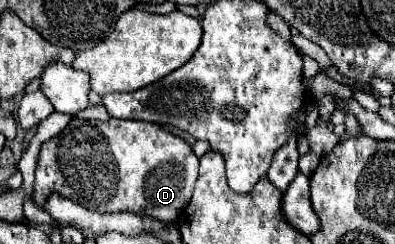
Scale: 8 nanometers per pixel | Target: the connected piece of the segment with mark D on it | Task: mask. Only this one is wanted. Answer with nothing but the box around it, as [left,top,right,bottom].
[33,117,199,221]

